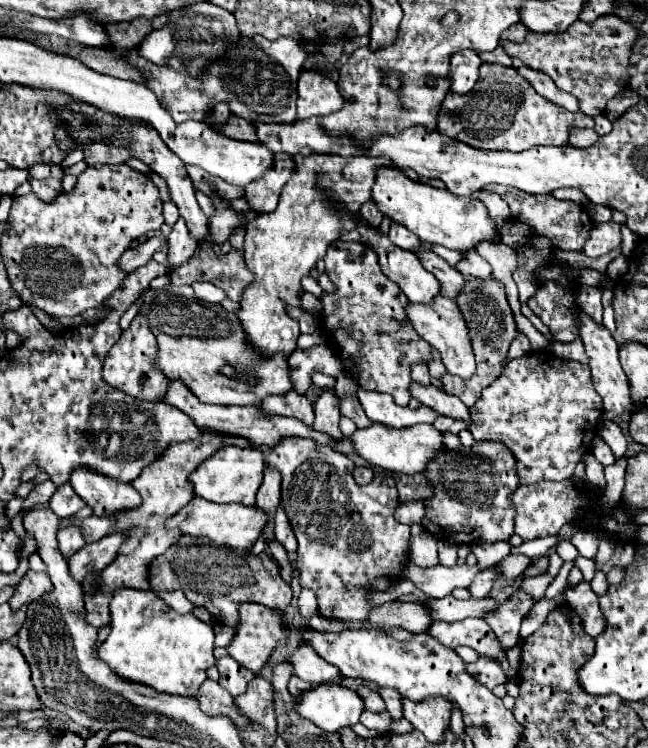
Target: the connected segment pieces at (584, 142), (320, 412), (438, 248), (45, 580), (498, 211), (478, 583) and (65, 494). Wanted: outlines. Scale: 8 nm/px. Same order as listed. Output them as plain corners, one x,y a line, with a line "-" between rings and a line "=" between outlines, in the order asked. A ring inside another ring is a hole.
573,127
569,131
569,145
577,148
587,148
593,145
599,139
595,129
577,129
=
323,391
323,395
315,403
315,423
313,423
313,429
321,431
321,433
327,433
333,439
339,439
341,437
339,403
341,401
339,401
339,397
333,391
=
438,244
432,245
432,250
446,260
452,267
454,267
463,257
461,252
448,249
=
29,569
29,571
23,575
21,583
17,585
17,591
15,591
15,595
11,597
9,605
11,605
13,609
19,609
23,603
35,601
35,599
39,599
43,593
51,591
51,587
53,587
53,583
51,583
51,579
49,579
47,573
35,573
35,571
=
477,191
475,195
477,195
477,199
479,199
479,201
483,201
483,203
485,203
485,207
487,207
487,211
489,211
489,215
491,215
491,221
493,221
493,223
495,223
495,221
505,223
505,221
509,219
509,207
507,207
507,203
505,203
499,195
481,193
481,191
=
485,569
485,571
481,571
481,573
475,577
475,581
471,583
471,587
469,587
471,597
473,597
473,599
485,599
485,597
489,597
493,579
495,579
495,575
497,574
495,569
=
63,483
63,487
57,487
53,497
49,499
49,507
53,509
55,515
69,517
77,513
81,507
85,507
85,503
83,499
79,499
79,495
75,495
75,491
71,491
69,483

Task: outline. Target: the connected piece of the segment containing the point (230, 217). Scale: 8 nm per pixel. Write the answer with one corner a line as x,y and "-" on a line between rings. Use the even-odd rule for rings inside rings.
215,197
213,203
217,207
217,215
213,219
209,219
209,231
217,243
223,243
231,235
231,231
243,223
237,219
237,213
233,209
229,209
229,205
223,199

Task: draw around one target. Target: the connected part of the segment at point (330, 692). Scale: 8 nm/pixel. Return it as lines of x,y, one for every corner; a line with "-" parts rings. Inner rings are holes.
329,683
303,691
295,703
295,711
323,731
339,731
341,727
359,723
363,701
355,691

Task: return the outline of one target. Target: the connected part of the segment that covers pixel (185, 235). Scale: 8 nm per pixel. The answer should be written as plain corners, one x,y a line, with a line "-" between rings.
179,219
173,225
173,231
167,237
167,243
169,243
169,267
175,267
177,263
179,265
185,263
187,257
193,255
199,245
197,239
191,239
191,233
187,231
187,223
183,219

